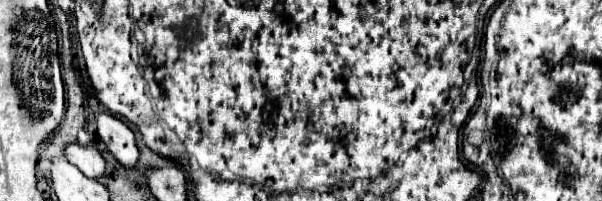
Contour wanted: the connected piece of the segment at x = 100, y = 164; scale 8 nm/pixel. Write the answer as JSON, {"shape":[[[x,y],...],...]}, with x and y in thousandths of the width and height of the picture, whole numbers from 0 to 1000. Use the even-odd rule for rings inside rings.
{"shape":[[[113,711],[106,731],[110,791],[126,821],[143,881],[163,891],[176,851],[176,801],[159,741],[159,721],[133,721],[133,711]]]}

